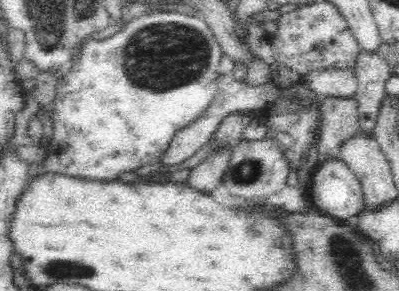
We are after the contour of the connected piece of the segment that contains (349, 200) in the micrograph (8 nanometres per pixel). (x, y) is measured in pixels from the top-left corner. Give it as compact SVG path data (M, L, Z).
M325 160L313 170L311 179L315 212L344 224L349 217L364 211L361 182L344 161Z

